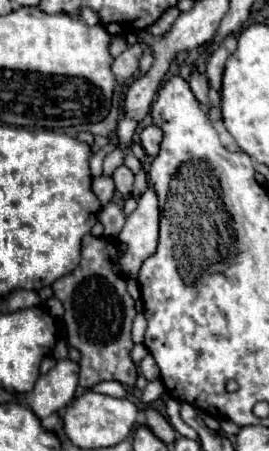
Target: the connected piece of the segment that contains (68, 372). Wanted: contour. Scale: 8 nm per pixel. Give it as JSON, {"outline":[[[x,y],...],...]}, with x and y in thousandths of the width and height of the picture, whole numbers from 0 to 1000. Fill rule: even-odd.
{"outline":[[[242,794],[219,798],[167,834],[145,834],[130,860],[108,874],[71,874],[71,882],[100,891],[145,927],[160,927],[197,914],[219,914],[279,882],[286,843],[294,807]]]}

